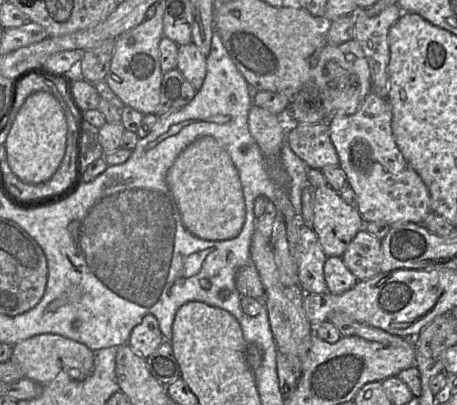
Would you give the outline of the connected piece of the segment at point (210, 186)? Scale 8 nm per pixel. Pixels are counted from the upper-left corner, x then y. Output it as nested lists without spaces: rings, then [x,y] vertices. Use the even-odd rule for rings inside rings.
[[[203,136],[187,146],[167,171],[166,182],[190,233],[205,240],[227,240],[241,232],[246,210],[239,172],[214,137]]]

